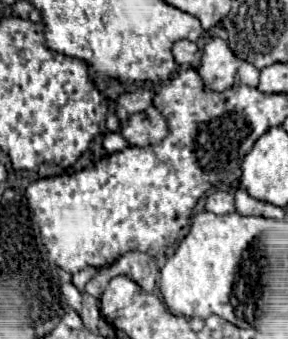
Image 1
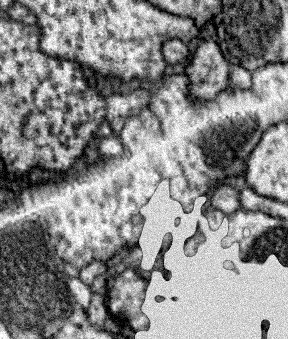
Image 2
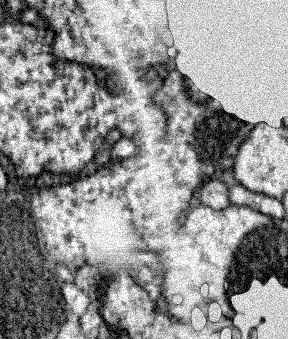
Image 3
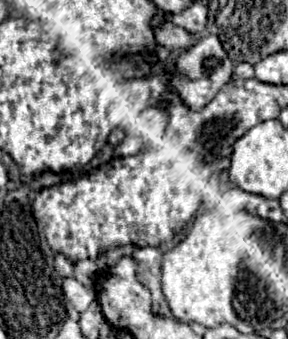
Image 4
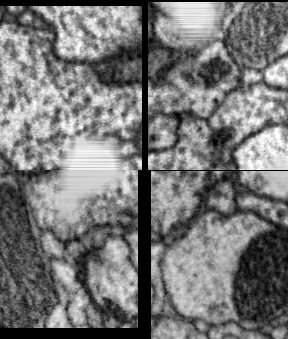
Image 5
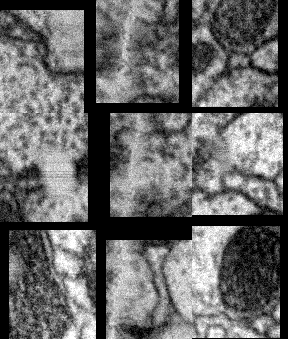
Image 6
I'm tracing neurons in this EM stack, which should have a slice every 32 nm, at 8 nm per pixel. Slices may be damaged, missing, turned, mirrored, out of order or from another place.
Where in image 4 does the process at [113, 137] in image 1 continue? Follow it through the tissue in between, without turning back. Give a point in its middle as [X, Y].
[130, 145]

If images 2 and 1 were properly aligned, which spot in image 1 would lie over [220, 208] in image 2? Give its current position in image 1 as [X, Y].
[213, 211]

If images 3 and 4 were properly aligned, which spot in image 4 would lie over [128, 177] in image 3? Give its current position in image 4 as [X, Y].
[129, 175]

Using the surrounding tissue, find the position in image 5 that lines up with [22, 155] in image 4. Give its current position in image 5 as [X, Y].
[16, 156]

